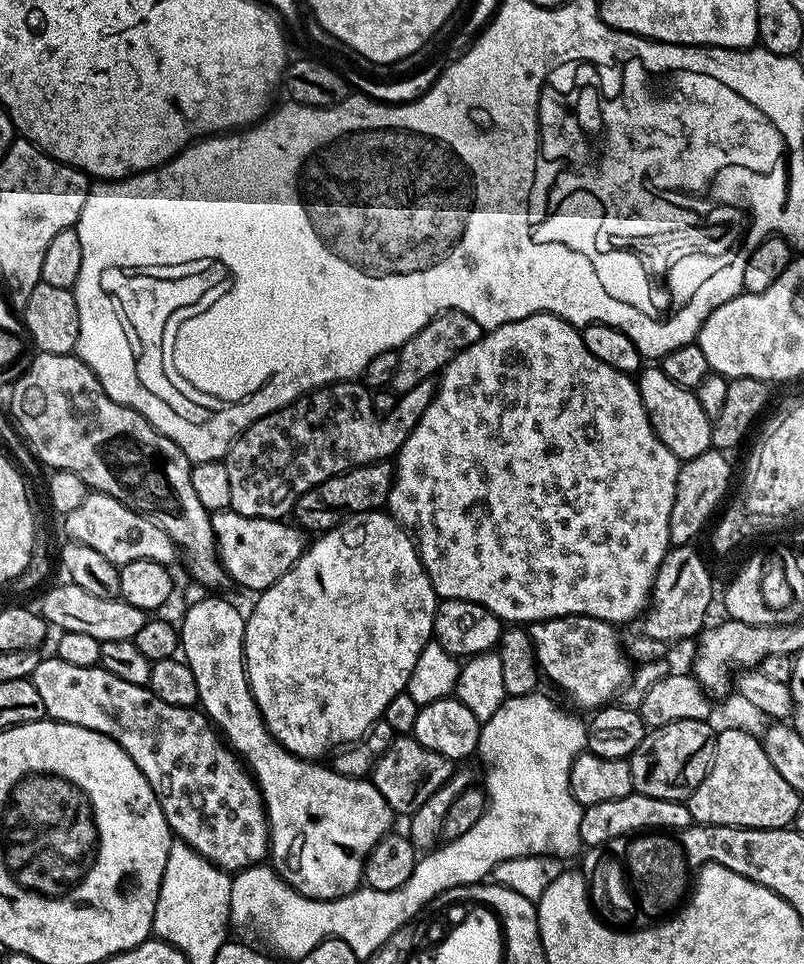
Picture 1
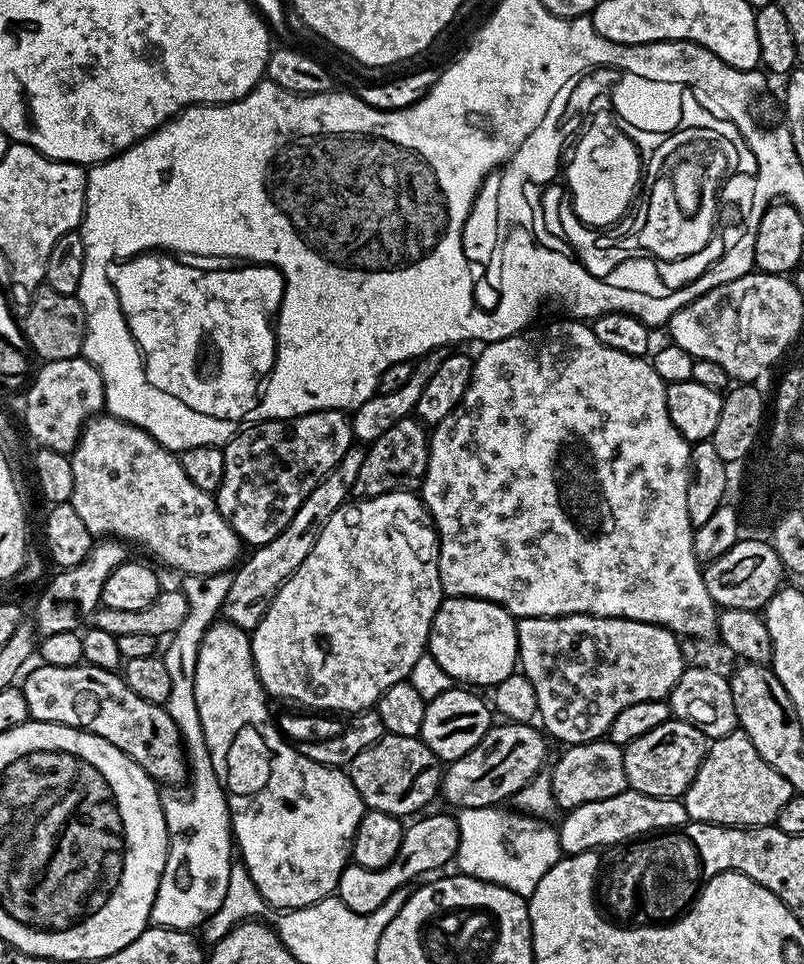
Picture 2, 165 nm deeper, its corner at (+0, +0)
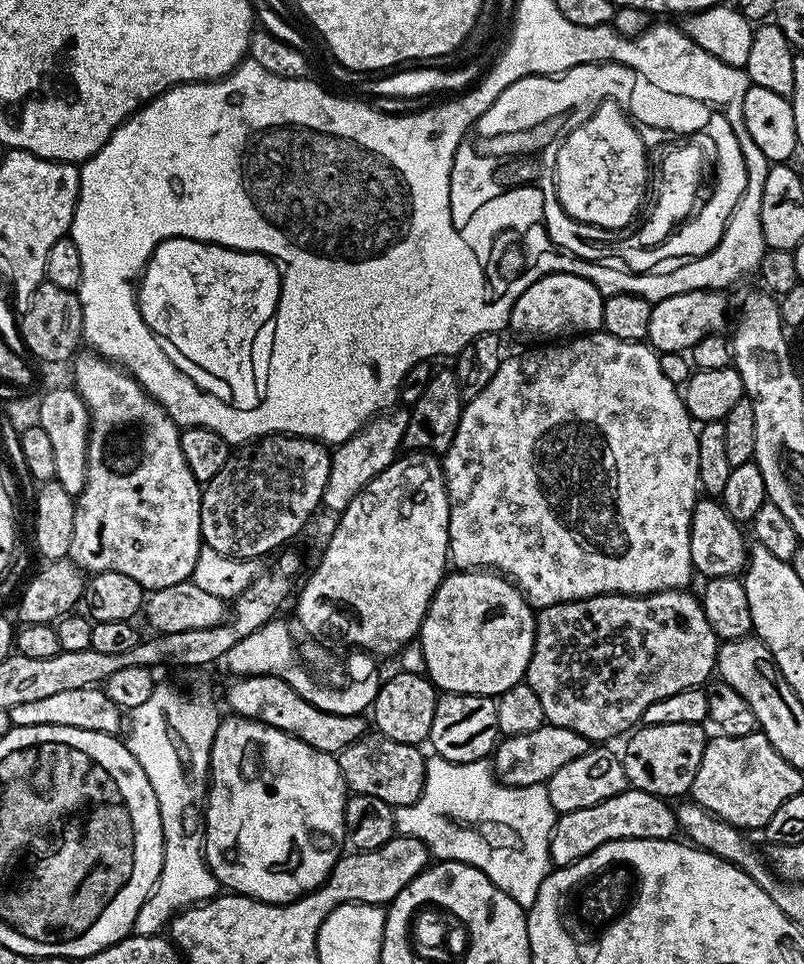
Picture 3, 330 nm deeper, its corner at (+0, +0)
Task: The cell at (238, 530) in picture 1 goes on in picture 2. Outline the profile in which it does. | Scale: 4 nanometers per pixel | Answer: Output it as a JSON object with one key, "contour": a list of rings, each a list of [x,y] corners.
{"contour":[[[107,414],[94,416],[85,424],[84,430],[80,434],[80,441],[76,444],[76,449],[70,454],[70,459],[72,469],[74,470],[74,494],[72,495],[70,503],[74,506],[74,510],[78,515],[81,516],[82,522],[86,525],[86,530],[90,530],[93,538],[115,538],[128,546],[137,544],[138,547],[145,548],[145,550],[153,556],[153,558],[151,557],[153,561],[161,560],[166,567],[177,568],[180,574],[190,576],[205,576],[206,574],[227,572],[241,559],[241,538],[239,534],[228,525],[226,518],[222,518],[213,493],[198,490],[198,486],[194,486],[194,482],[190,482],[190,478],[186,478],[186,470],[182,470],[179,455],[168,451],[167,448],[163,448],[146,430],[142,430],[133,424],[128,424],[124,420],[120,420],[117,416],[109,416]]]}

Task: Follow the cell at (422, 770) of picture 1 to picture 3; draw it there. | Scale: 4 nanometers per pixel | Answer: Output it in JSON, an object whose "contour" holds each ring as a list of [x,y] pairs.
{"contour":[[[379,734],[364,735],[361,740],[355,740],[338,754],[340,773],[347,791],[382,798],[382,802],[392,805],[395,809],[418,802],[426,778],[426,756],[420,751],[415,744],[394,742],[394,738]]]}

